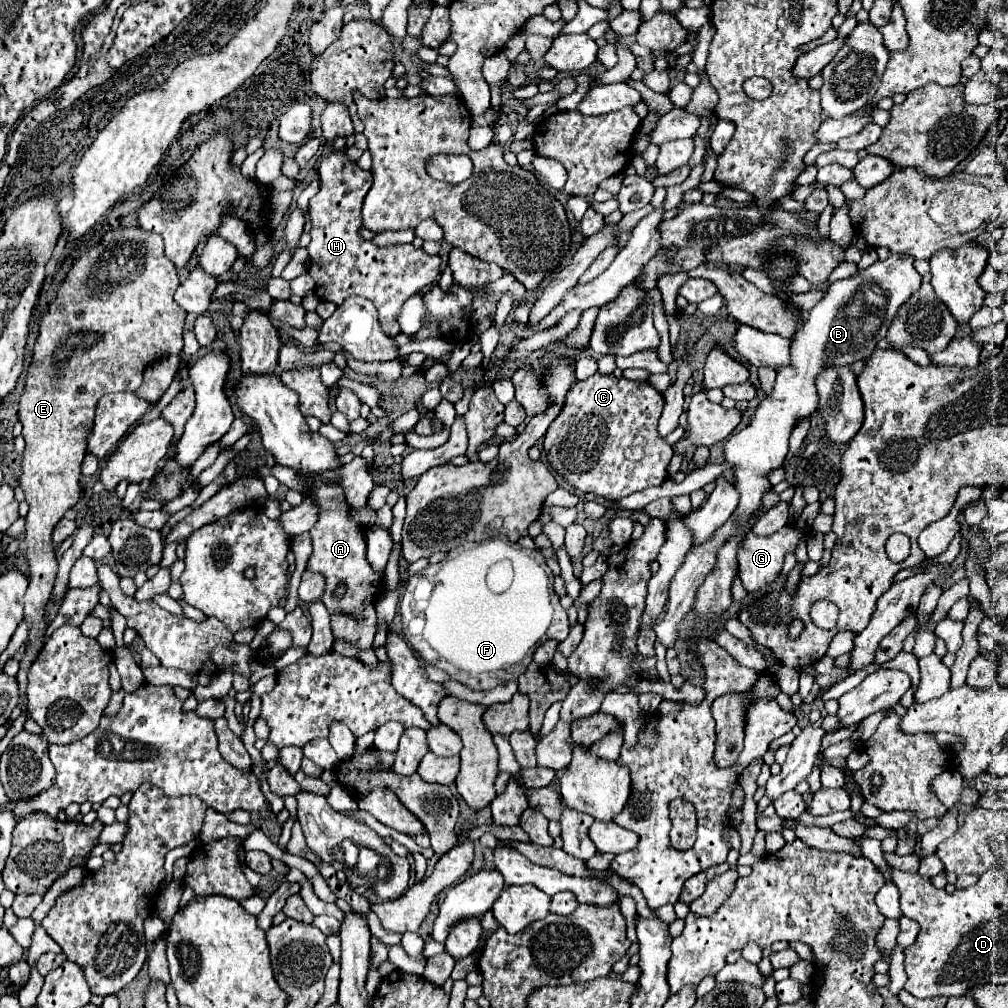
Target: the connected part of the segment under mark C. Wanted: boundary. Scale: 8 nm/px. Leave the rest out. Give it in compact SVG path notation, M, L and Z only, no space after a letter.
M593 374L567 392L565 406L543 438L543 448L553 470L563 476L573 488L593 494L599 500L621 500L651 486L661 486L667 480L667 466L673 450L657 434L657 424L665 408L663 396L649 382L631 382L615 374Z

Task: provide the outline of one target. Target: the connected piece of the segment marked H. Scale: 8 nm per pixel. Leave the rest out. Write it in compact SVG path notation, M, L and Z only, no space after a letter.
M331 152L321 160L319 166L321 190L309 202L311 216L311 242L307 246L311 256L309 274L315 280L315 294L321 300L341 304L353 294L371 300L379 312L379 324L389 336L399 332L397 314L403 302L417 294L421 288L431 286L439 276L441 258L429 256L413 244L377 248L357 236L361 224L363 198L371 188L371 172L359 170L345 152Z

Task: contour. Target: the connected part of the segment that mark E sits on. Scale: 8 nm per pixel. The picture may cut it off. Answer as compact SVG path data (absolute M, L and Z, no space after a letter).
M117 228L109 230L103 240L85 252L67 274L61 284L55 302L41 320L39 338L35 342L33 360L27 370L25 390L19 402L19 420L23 424L25 454L23 472L19 478L25 498L29 502L27 514L27 564L29 564L29 588L23 598L25 622L29 626L29 638L17 682L21 692L27 694L27 672L39 658L45 644L45 630L49 626L47 606L57 578L57 556L53 548L53 528L79 500L81 462L87 454L87 436L91 436L91 420L95 418L95 404L109 392L135 392L141 384L143 372L151 362L167 355L179 355L183 346L183 322L185 312L173 302L173 294L179 286L179 274L163 252L163 238L141 228Z

